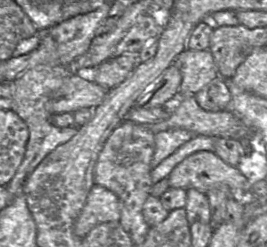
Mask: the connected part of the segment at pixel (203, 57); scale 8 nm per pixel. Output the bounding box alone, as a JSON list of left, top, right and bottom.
[175,48,219,97]

